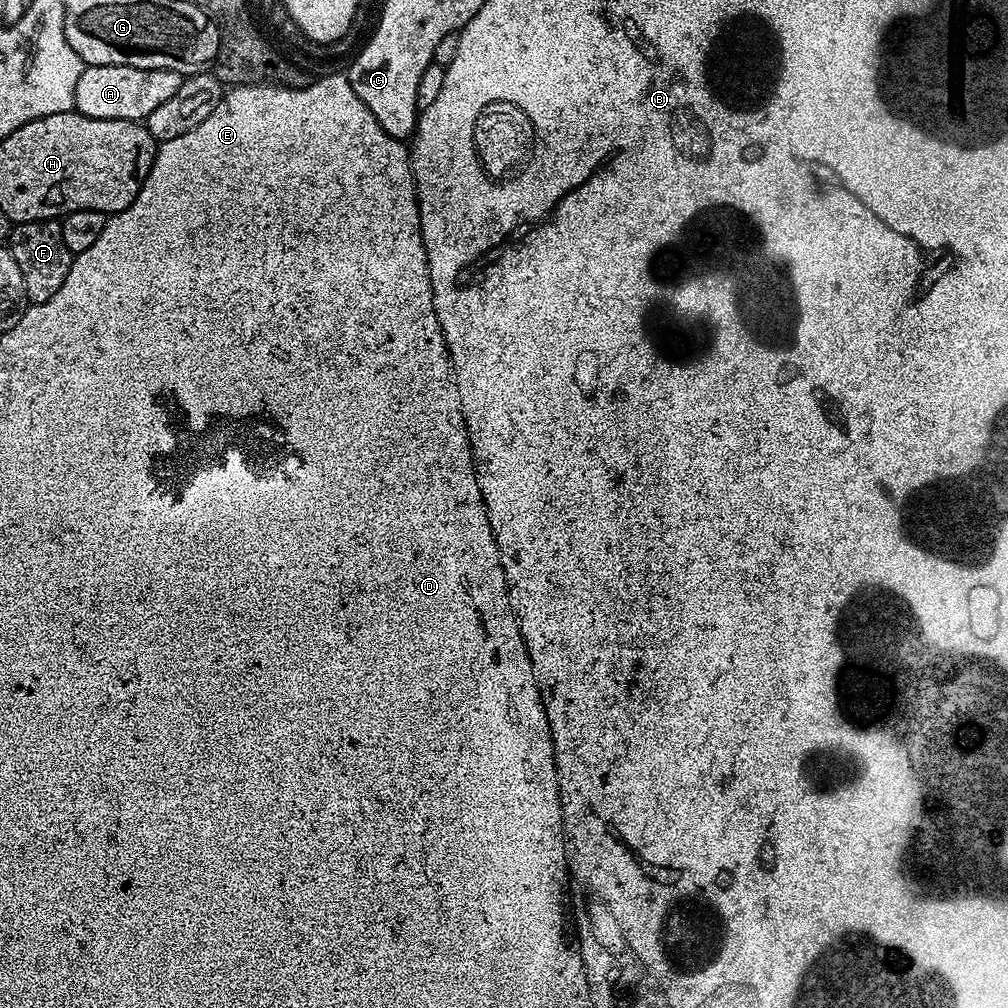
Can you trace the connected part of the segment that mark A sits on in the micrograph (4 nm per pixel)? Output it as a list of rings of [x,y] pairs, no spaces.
[[[90,64],[78,80],[75,111],[102,120],[144,122],[150,114],[154,114],[154,110],[158,110],[158,106],[162,106],[162,102],[167,102],[177,92],[184,79],[174,70]]]

